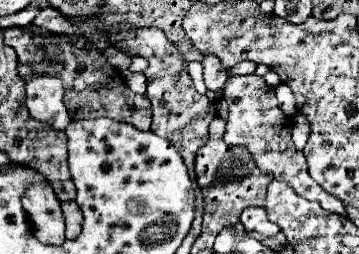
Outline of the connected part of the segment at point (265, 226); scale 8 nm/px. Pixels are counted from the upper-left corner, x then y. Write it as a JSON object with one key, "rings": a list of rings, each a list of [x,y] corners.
{"rings":[[[247,207],[247,209],[243,209],[241,223],[245,225],[247,231],[257,231],[257,233],[261,233],[265,237],[273,237],[273,235],[279,233],[279,225],[271,223],[267,219],[267,215],[265,215],[265,209],[261,209],[261,207]]]}

